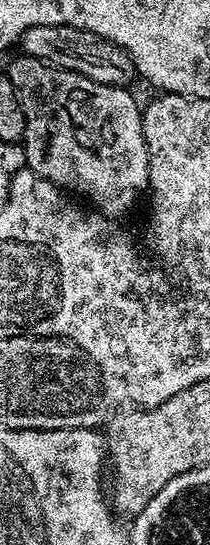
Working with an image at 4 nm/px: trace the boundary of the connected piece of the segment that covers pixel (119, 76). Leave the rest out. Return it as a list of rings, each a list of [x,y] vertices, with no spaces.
[[[36,25],[23,33],[20,51],[49,63],[51,67],[63,67],[65,71],[75,71],[97,83],[113,83],[115,87],[126,87],[136,79],[134,62],[124,49],[115,43],[107,43],[104,37],[76,29],[68,25]]]

